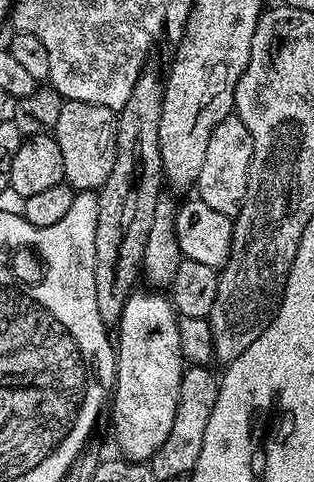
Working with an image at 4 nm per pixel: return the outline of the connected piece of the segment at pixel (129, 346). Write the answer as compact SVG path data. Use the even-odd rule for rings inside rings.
M131 291L124 302L124 314L116 325L116 375L112 389L114 440L125 459L149 462L172 431L184 361L180 350L179 315L173 303L157 291L138 291Z

